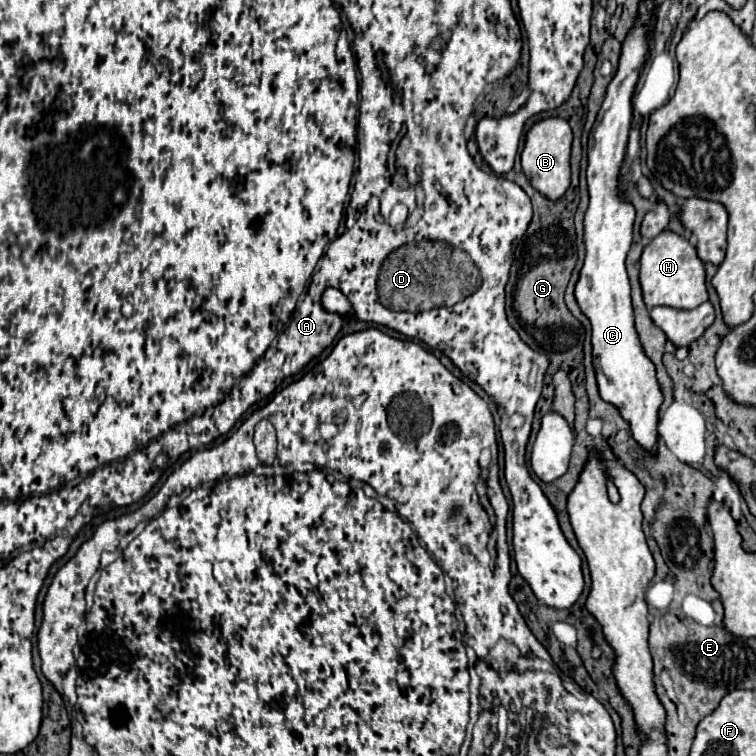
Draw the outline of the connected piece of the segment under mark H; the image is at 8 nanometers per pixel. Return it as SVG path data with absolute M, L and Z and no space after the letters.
M672 230L660 232L642 252L640 260L640 284L644 292L644 302L648 308L672 306L682 310L692 310L708 300L706 272L704 264L696 254L696 248Z

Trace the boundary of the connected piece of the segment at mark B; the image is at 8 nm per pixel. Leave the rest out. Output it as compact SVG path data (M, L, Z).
M548 118L536 122L526 134L526 144L522 150L522 170L528 176L530 184L552 202L560 200L570 186L570 148L572 130L564 118Z

